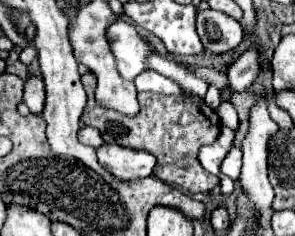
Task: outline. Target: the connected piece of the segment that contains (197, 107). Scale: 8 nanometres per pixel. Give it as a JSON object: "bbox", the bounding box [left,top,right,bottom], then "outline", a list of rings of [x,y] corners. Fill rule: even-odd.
{"bbox":[82,72,220,194],"outline":[[[92,72],[82,74],[82,84],[88,94],[88,104],[82,114],[82,122],[86,126],[94,126],[100,130],[104,142],[118,144],[126,148],[142,148],[156,158],[154,176],[162,182],[180,186],[190,194],[208,194],[212,188],[220,184],[220,178],[204,170],[198,162],[198,148],[204,144],[212,144],[220,134],[220,120],[212,108],[198,96],[190,94],[152,94],[140,92],[140,112],[136,116],[124,116],[116,110],[100,110],[94,100],[96,76]]]}

